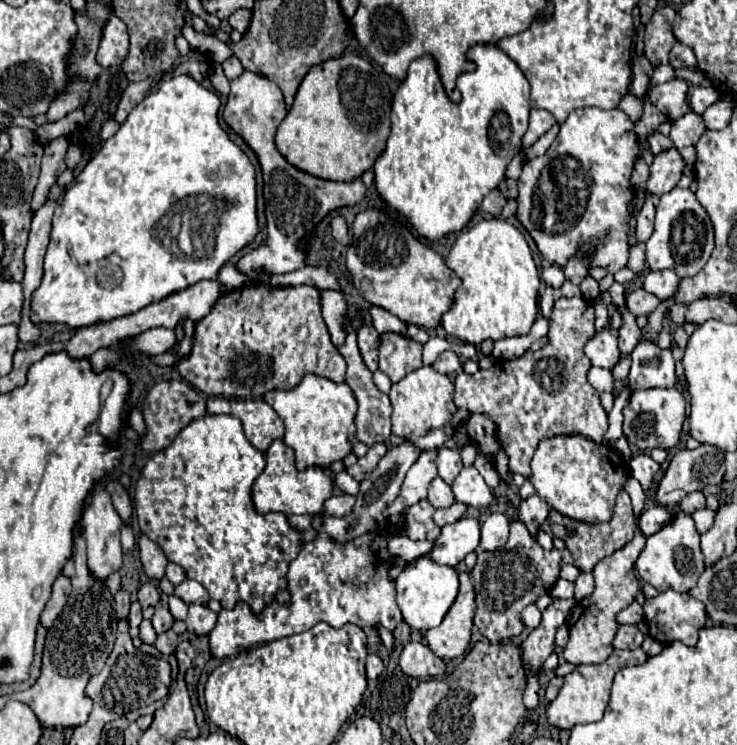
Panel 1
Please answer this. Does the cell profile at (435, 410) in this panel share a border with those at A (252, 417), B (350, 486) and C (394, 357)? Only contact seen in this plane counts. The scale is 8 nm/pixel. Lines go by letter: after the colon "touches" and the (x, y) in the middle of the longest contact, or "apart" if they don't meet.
A: apart
B: apart
C: touches (407, 373)

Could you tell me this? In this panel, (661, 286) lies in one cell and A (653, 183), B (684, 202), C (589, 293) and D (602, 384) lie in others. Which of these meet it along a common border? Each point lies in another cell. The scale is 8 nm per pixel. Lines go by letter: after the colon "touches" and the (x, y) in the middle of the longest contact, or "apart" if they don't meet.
A: apart
B: touches (668, 269)
C: apart
D: apart

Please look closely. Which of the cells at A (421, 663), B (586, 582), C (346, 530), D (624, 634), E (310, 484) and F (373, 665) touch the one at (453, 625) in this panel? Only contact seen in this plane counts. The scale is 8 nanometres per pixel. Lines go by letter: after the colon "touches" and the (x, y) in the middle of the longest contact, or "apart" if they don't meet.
A: touches (434, 653)
B: apart
C: apart
D: apart
E: apart
F: apart

